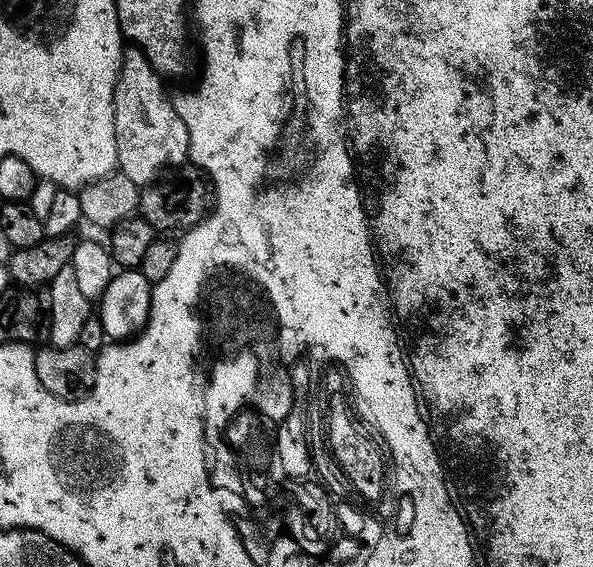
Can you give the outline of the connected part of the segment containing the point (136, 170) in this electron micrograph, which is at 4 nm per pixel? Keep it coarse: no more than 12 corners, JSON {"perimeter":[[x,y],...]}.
{"perimeter":[[125,51],[114,90],[118,171],[138,186],[189,159],[160,73]]}

